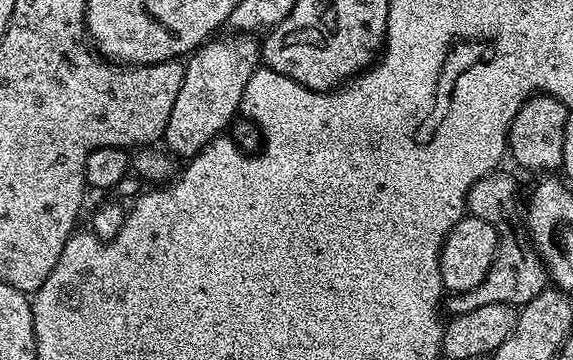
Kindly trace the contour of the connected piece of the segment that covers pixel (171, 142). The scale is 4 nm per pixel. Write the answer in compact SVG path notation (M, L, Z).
M219 34L203 43L197 51L185 60L184 85L180 85L180 93L172 105L172 117L168 117L164 136L165 150L174 157L183 155L183 160L189 161L194 156L199 155L213 139L219 138L225 132L222 130L233 121L234 114L236 116L239 114L244 97L244 85L248 85L248 77L252 77L252 73L260 66L260 43L253 34L225 34Z

